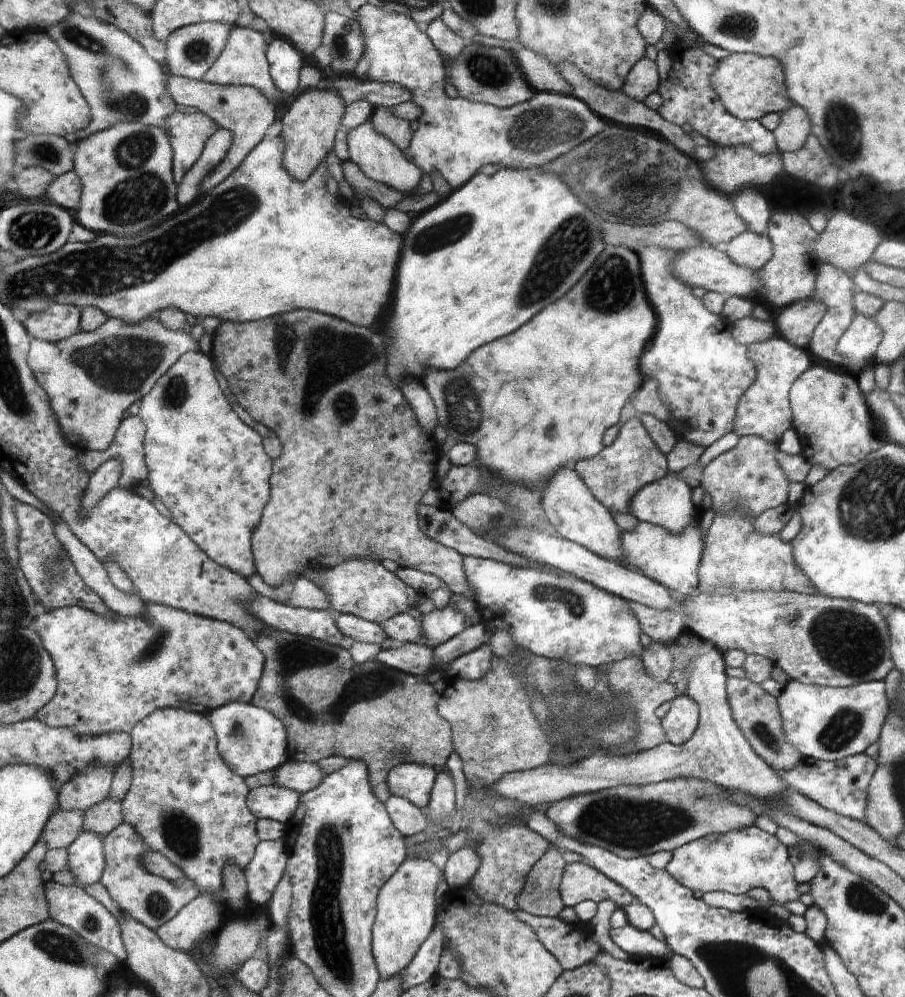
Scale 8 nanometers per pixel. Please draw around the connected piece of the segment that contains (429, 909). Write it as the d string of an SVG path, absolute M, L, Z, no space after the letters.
M407 859L381 889L377 900L378 924L374 924L374 961L378 960L381 981L388 981L410 965L420 946L437 924L435 892L445 880L443 872L427 859Z

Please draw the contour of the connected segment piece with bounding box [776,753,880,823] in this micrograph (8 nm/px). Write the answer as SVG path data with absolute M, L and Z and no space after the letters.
M864 753L838 761L820 761L802 757L801 763L796 768L792 768L790 772L777 772L776 774L784 780L784 784L788 784L792 791L809 797L824 809L865 823L867 792L873 776L876 774L879 761L869 758Z

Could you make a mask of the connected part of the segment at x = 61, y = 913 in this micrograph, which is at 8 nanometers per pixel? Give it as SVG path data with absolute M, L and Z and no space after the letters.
M55 877L48 883L47 890L52 918L72 927L78 934L96 947L102 947L114 954L121 961L127 957L127 947L123 938L120 920L111 915L111 911L92 897L84 887L72 884L65 878Z

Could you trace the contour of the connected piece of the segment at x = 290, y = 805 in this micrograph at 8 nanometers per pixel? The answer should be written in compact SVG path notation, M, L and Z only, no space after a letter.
M277 785L249 790L249 809L260 819L273 819L287 824L298 809L301 794Z

